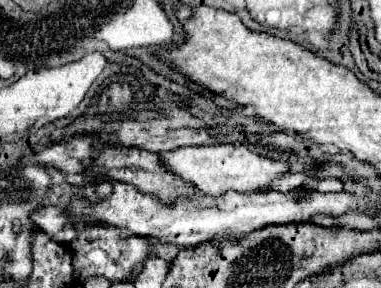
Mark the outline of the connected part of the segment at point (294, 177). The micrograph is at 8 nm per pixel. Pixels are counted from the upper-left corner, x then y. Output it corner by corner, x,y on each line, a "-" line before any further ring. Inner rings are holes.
295,173
286,175
280,180
275,180
272,184
266,188
263,188
261,192
266,192
268,190
278,190
280,192
288,192
292,188
300,186
300,183
307,178
305,173

